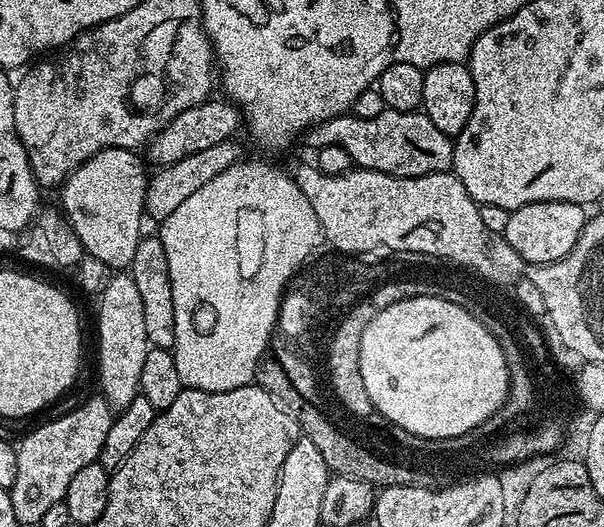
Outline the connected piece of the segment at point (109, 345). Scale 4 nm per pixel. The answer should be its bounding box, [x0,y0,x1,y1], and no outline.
[96,271,150,411]

